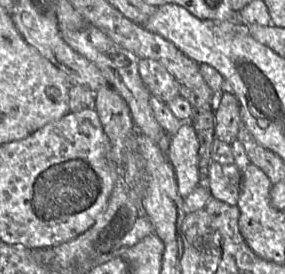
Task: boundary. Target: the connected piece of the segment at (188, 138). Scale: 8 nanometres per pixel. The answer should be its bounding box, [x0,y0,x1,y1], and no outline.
[166,122,199,198]

